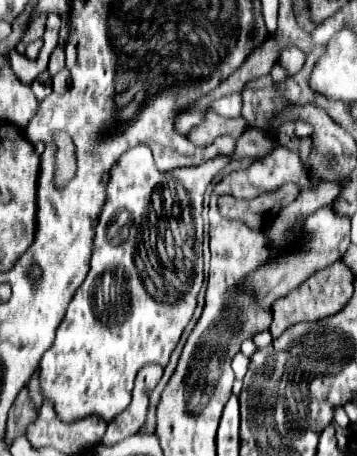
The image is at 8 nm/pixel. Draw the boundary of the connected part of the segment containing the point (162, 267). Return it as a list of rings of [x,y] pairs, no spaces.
[[[247,123],[245,131],[237,137],[231,155],[217,155],[201,165],[175,169],[171,173],[161,173],[155,167],[149,145],[131,147],[117,159],[111,167],[107,199],[95,227],[89,273],[71,299],[69,309],[57,327],[57,337],[39,365],[41,395],[53,403],[61,421],[71,423],[87,415],[99,415],[105,421],[115,419],[131,401],[137,371],[147,363],[159,363],[161,367],[167,365],[171,351],[179,343],[179,337],[195,311],[197,293],[203,285],[203,237],[199,237],[203,193],[217,171],[221,171],[229,161],[265,157],[272,151],[275,137],[276,132],[272,132],[267,140],[261,129],[253,129],[253,125]]]

